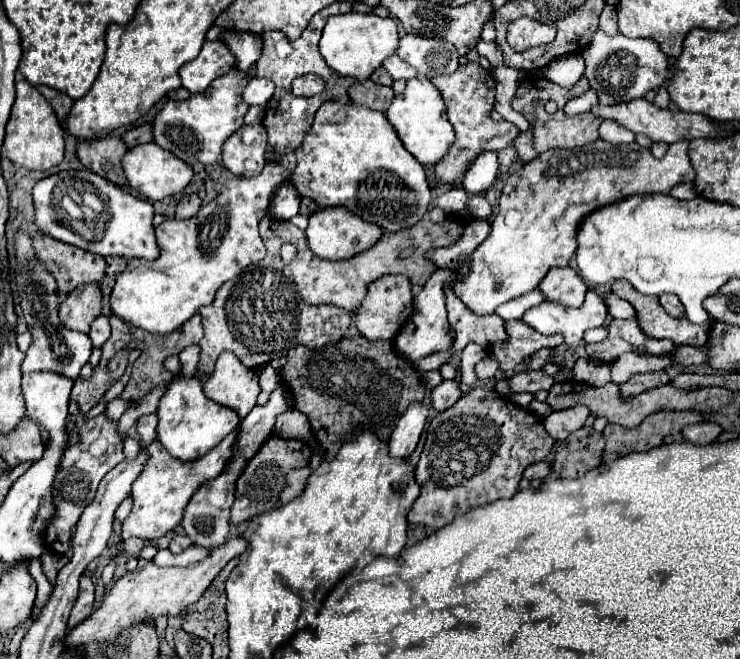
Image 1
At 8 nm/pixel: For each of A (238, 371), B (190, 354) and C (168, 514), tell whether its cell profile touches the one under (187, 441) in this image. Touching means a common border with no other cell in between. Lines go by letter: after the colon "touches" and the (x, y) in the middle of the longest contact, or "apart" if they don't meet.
A: touches (219, 403)
B: touches (184, 376)
C: touches (194, 459)

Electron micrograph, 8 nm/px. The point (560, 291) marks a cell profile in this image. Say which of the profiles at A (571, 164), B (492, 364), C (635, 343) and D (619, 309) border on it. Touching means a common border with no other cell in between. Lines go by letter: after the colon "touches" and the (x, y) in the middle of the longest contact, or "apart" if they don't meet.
A: touches (549, 270)
B: apart
C: apart
D: apart

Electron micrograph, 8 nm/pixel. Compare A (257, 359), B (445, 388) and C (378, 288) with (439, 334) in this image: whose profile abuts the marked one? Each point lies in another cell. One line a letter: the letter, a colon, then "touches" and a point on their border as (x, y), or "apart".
A: touches (429, 277)
B: apart
C: touches (413, 309)

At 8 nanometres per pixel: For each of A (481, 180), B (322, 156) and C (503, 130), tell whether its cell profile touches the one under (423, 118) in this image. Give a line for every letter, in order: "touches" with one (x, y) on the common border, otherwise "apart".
A: apart
B: touches (401, 141)
C: touches (447, 117)

